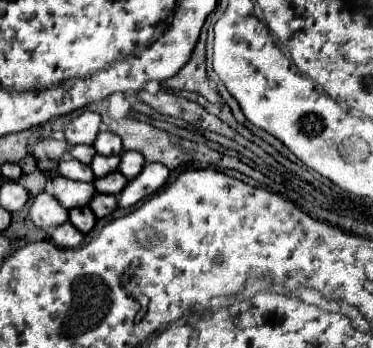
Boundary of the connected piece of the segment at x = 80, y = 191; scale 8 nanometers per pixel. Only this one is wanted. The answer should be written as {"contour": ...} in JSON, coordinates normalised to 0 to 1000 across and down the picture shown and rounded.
{"contour":[[[166,506],[139,511],[139,534],[145,534],[145,552],[139,552],[145,569],[182,603],[204,592],[231,592],[236,569],[257,557],[241,523],[204,523],[204,517],[182,517]]]}

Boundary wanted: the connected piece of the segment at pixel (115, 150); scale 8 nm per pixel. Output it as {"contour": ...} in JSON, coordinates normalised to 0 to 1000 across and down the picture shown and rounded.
{"contour":[[[268,379],[252,408],[252,425],[263,443],[279,443],[279,448],[300,448],[300,443],[322,448],[327,443],[327,402],[306,379]]]}

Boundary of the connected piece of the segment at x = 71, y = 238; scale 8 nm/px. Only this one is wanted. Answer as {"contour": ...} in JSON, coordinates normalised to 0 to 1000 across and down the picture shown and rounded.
{"contour":[[[188,638],[155,649],[155,655],[139,667],[139,690],[145,690],[145,701],[161,707],[161,713],[204,713],[204,707],[220,701],[220,684],[225,684],[225,678],[220,678]]]}

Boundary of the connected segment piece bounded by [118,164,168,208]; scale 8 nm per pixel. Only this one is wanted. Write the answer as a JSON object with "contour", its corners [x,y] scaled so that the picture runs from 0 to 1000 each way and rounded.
{"contour":[[[386,471],[381,494],[365,511],[343,517],[332,546],[316,557],[316,592],[327,598],[359,592],[381,569],[424,552],[445,529],[445,517],[450,483],[440,483],[434,471]]]}

